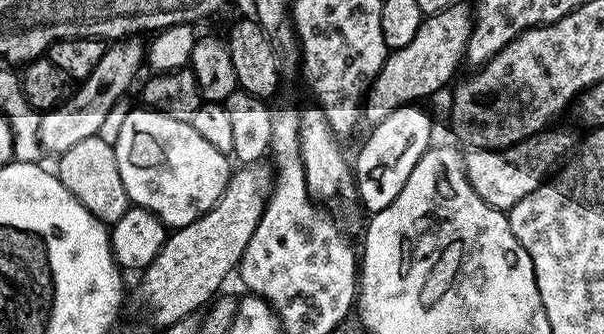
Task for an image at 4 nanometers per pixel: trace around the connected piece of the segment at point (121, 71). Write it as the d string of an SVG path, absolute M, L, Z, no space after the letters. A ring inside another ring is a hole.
M119 39L108 44L101 55L101 63L93 67L88 77L82 78L79 90L72 92L63 104L46 110L40 119L39 145L44 154L58 155L69 151L81 139L96 136L105 119L109 115L109 107L124 96L123 93L135 81L139 68L145 65L145 45L139 39Z

